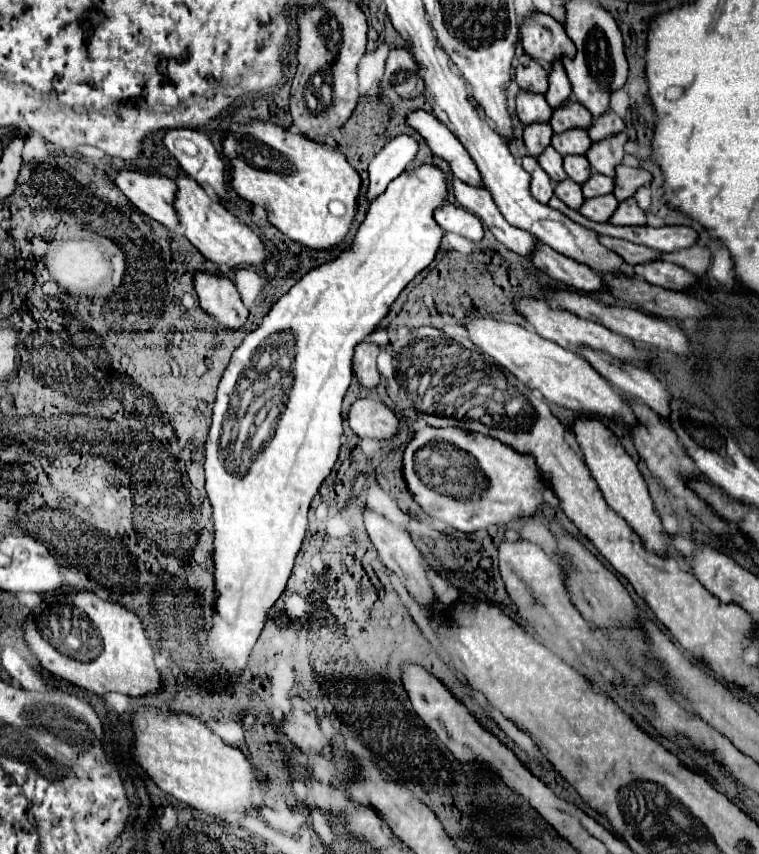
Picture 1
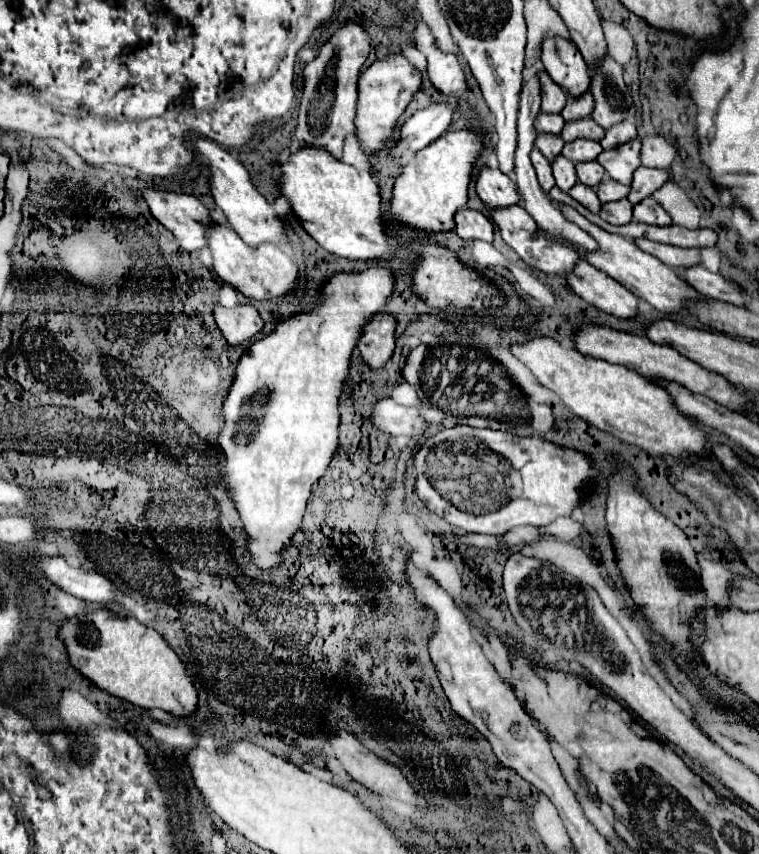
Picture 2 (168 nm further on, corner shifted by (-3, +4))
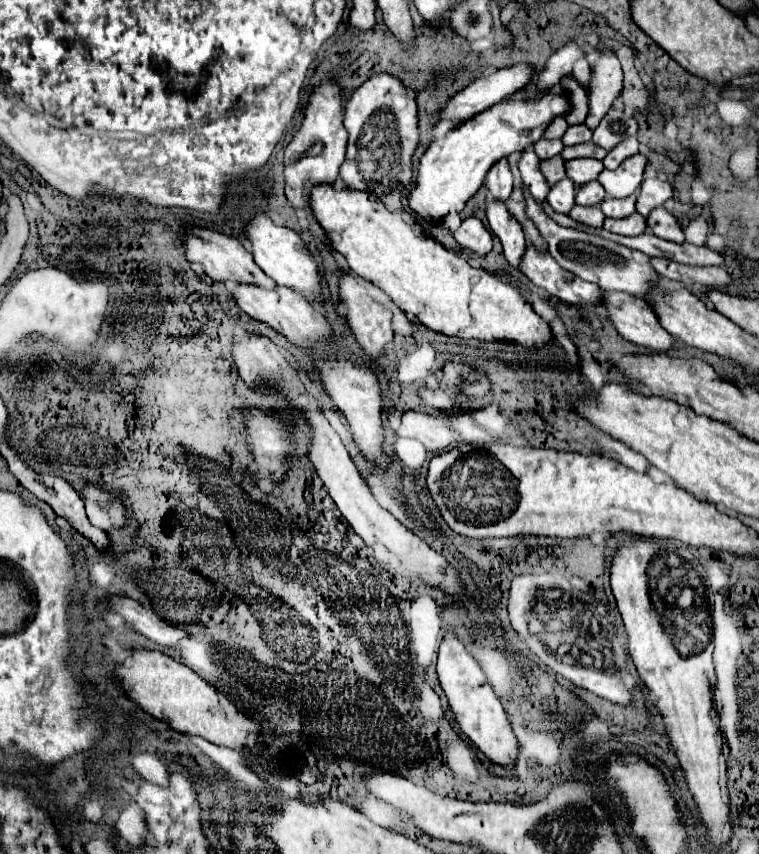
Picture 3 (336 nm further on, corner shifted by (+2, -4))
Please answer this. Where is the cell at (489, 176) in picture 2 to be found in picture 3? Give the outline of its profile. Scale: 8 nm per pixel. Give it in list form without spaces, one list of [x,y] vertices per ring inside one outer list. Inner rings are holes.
[[[498,200],[488,204],[486,214],[488,214],[488,222],[490,222],[492,232],[500,238],[500,242],[504,246],[506,262],[510,266],[518,268],[520,260],[524,256],[524,250],[526,250],[526,238],[524,238],[522,226],[512,218],[506,204],[502,204]]]

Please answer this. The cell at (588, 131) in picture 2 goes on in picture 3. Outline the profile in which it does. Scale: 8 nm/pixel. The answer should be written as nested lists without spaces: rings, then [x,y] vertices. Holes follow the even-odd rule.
[[[594,142],[588,144],[578,144],[578,146],[568,146],[562,150],[562,158],[564,160],[574,160],[574,158],[596,158],[596,160],[604,160],[606,150],[594,146]]]

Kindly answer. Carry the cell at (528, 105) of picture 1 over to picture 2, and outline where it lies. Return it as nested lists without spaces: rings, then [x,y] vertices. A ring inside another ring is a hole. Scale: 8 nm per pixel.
[[[539,112],[539,116],[535,116],[535,128],[537,128],[537,132],[559,134],[561,128],[563,128],[563,124],[565,124],[565,120],[561,116],[555,116],[555,114]]]

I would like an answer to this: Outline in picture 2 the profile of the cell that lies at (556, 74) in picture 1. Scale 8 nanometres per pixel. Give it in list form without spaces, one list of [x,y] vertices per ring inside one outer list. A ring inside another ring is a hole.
[[[585,92],[583,96],[579,96],[579,100],[569,100],[565,104],[561,116],[565,122],[569,122],[569,120],[591,116],[591,110],[593,110],[593,96],[589,92]]]

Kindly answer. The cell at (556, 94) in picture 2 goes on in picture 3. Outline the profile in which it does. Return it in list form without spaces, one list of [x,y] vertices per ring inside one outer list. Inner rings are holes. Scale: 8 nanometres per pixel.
[[[558,116],[552,124],[550,124],[550,128],[546,130],[546,138],[548,140],[556,140],[556,138],[562,138],[564,136],[564,132],[566,132],[566,128],[568,128],[568,124],[566,124],[566,120],[562,118],[562,116]]]

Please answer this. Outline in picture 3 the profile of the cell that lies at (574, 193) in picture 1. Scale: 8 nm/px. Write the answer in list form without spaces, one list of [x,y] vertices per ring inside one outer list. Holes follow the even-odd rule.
[[[574,206],[572,212],[570,212],[570,218],[580,222],[580,224],[586,224],[586,226],[592,226],[592,228],[602,228],[604,224],[604,218],[602,216],[602,210],[600,208],[584,208],[584,206]]]

